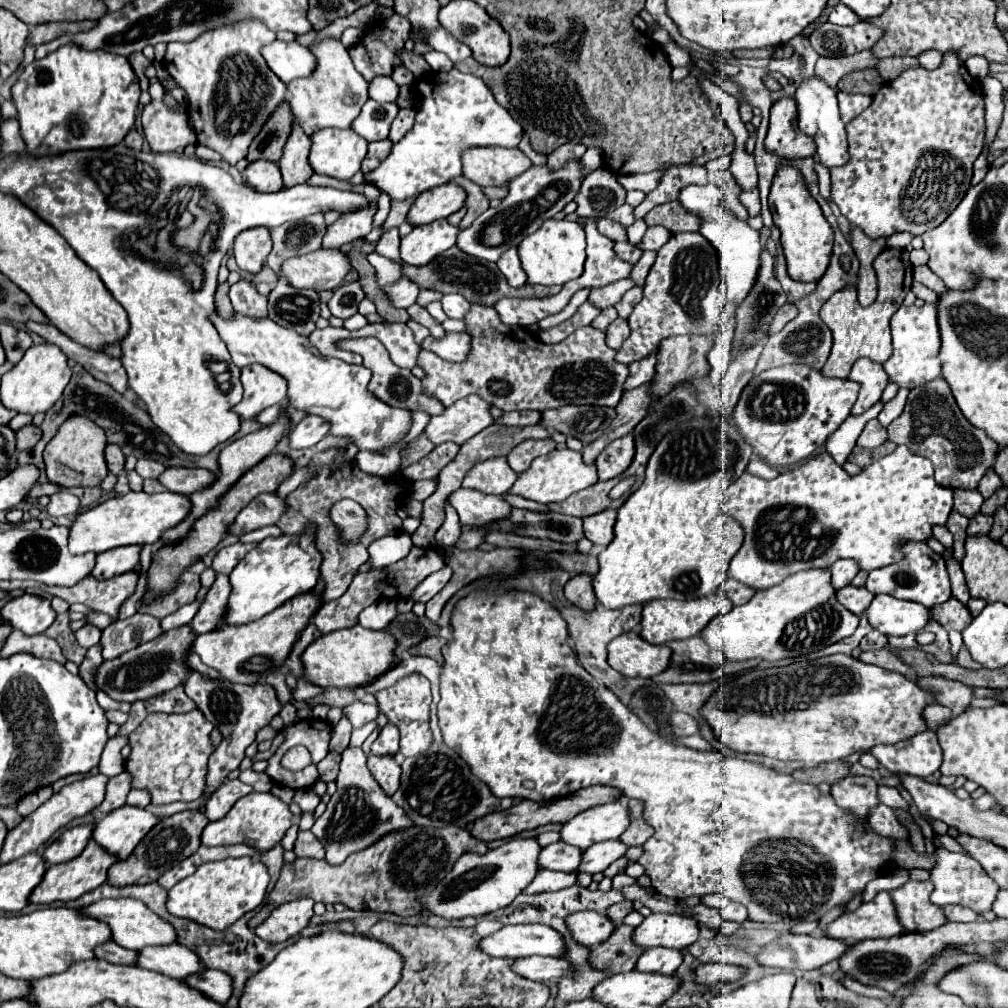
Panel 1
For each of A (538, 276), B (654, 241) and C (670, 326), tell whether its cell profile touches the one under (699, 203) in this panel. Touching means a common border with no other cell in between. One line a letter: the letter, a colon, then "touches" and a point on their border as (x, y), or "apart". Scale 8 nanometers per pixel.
A: apart
B: apart
C: touches (714, 252)

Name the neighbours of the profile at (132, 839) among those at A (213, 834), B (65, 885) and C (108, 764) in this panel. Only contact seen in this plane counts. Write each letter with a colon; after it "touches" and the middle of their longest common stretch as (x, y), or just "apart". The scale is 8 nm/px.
A: apart
B: touches (104, 849)
C: apart

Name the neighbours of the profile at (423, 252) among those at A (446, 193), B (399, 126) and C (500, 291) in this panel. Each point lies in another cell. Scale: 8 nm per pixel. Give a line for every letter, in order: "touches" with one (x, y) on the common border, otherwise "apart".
A: touches (429, 223)
B: apart
C: touches (430, 261)

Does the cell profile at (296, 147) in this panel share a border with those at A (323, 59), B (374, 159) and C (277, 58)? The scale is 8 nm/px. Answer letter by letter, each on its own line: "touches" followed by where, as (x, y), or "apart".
A: touches (302, 128)
B: apart
C: apart

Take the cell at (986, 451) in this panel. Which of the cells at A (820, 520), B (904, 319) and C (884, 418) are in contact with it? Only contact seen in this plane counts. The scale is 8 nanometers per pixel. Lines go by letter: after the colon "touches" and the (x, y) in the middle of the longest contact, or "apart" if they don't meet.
A: touches (929, 461)
B: touches (925, 384)
C: touches (903, 409)

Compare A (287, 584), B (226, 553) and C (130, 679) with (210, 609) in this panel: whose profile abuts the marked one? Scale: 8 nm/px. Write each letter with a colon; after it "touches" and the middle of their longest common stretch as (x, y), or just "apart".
A: touches (226, 601)
B: touches (221, 573)
C: touches (191, 630)

